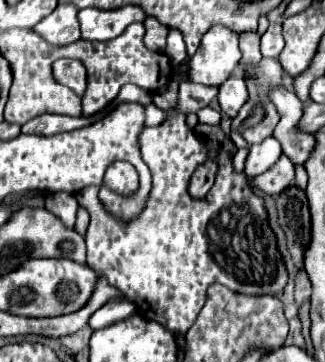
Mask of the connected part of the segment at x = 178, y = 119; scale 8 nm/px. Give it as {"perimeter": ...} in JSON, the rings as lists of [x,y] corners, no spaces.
{"perimeter":[[[168,81],[154,93],[154,105],[168,111],[168,119],[140,133],[142,159],[152,173],[150,201],[140,217],[128,223],[114,219],[104,211],[94,187],[78,191],[76,201],[90,213],[88,265],[124,291],[144,319],[158,321],[172,335],[184,337],[204,307],[208,285],[222,283],[244,295],[276,295],[284,289],[288,273],[276,251],[262,199],[248,189],[244,173],[232,171],[226,153],[218,157],[220,173],[208,195],[204,199],[188,195],[188,179],[208,153],[186,125],[186,117],[176,111],[176,95],[178,81]]]}

